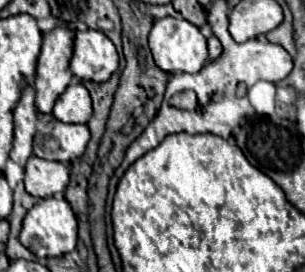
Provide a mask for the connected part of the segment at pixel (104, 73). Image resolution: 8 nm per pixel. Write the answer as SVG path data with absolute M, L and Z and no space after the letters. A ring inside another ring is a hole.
M100 30L74 32L70 70L80 80L106 82L118 70L118 52L112 40Z

